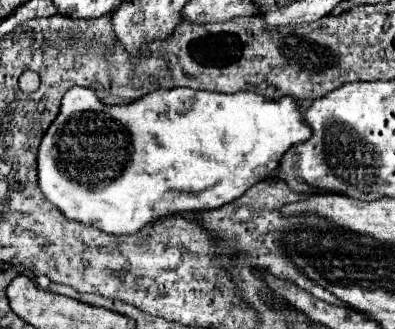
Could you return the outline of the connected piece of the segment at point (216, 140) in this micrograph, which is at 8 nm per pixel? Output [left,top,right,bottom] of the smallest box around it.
[38,86,310,234]

